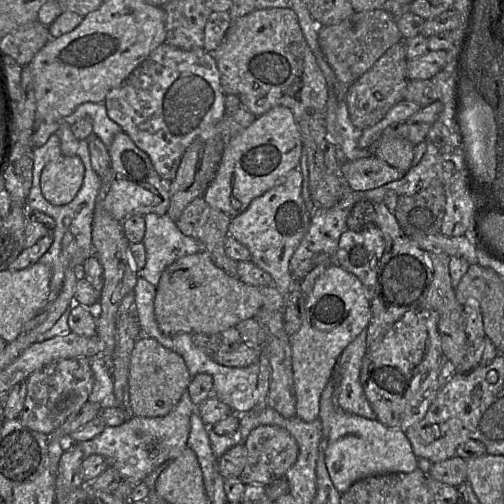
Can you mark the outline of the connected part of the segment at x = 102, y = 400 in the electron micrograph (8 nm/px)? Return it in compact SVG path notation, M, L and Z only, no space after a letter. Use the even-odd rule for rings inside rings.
M101 356L93 357L90 361L94 383L88 401L98 404L101 409L118 406L113 392L113 377L110 368Z

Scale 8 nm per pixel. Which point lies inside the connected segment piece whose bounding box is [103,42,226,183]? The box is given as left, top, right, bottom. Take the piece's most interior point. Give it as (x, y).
(174, 97)

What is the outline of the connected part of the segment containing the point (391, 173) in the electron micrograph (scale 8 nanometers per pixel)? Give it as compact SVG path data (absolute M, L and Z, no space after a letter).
M375 155L343 161L339 169L351 190L371 190L399 180L405 175L405 172L392 167Z

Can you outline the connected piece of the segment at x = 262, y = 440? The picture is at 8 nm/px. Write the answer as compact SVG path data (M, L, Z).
M261 425L253 429L244 443L247 460L240 475L244 485L267 486L285 476L298 458L298 445L295 438L284 428L275 425Z

